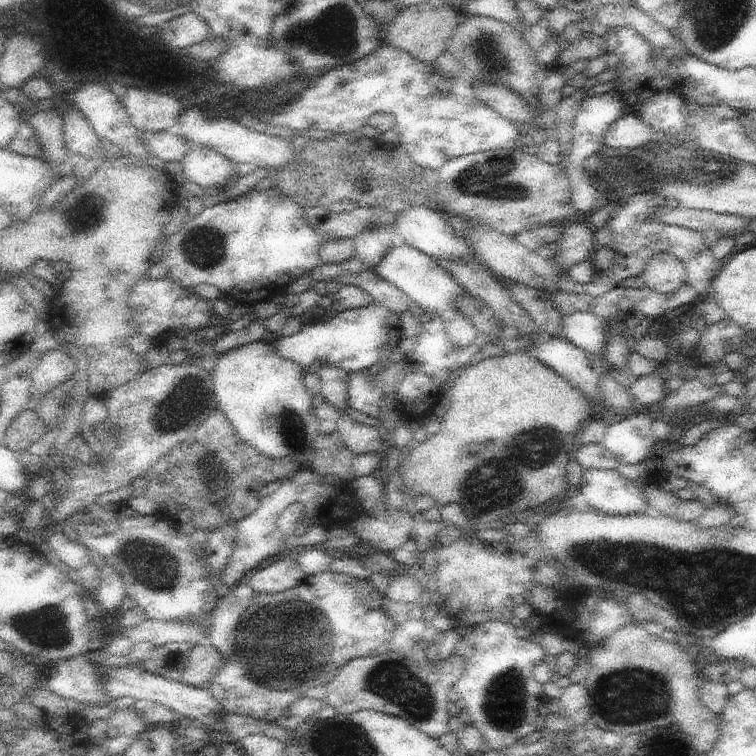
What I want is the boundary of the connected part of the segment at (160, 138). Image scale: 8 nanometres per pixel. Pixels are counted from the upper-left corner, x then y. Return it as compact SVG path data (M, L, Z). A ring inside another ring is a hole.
M177 131L140 133L142 142L152 157L158 157L164 163L181 162L192 146Z

